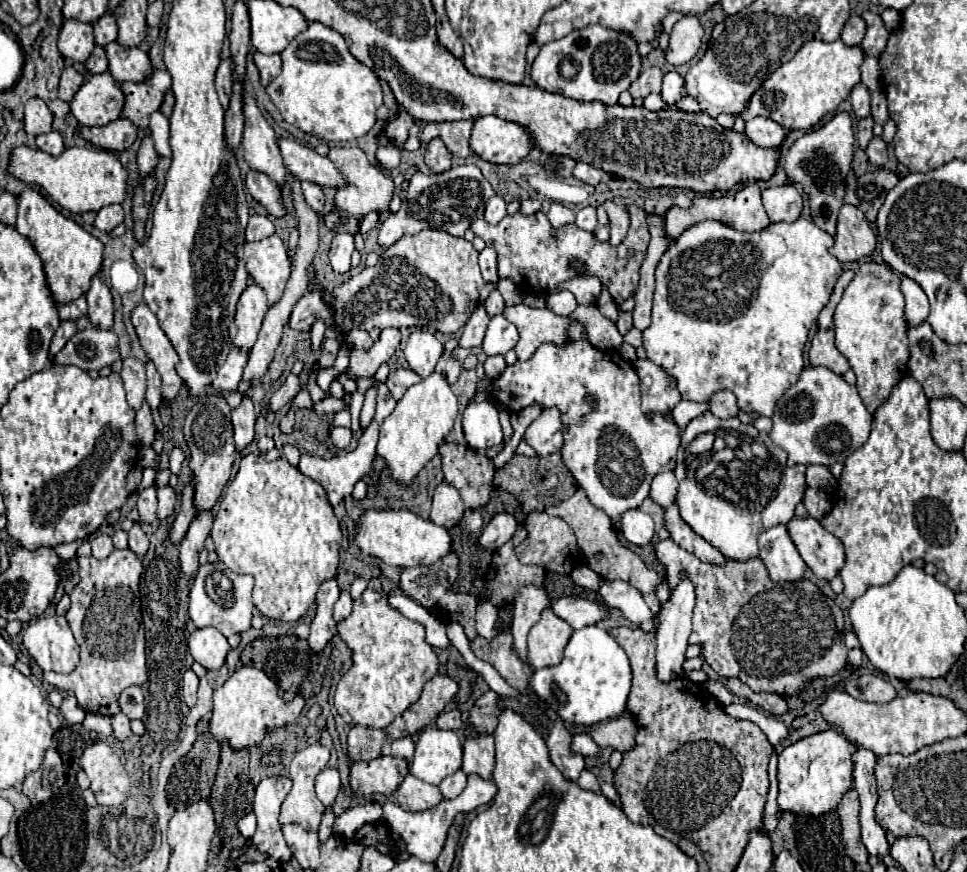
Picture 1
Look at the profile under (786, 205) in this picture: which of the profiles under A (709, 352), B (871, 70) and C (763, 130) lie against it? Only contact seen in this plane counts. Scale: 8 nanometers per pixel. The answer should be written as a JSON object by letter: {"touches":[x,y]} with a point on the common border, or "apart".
{"A":{"touches":[786,221]},"B":"apart","C":"apart"}

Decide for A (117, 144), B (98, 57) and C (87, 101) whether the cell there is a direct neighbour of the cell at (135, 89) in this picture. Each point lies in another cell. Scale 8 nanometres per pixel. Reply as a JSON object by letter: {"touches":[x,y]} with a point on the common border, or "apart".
{"A":{"touches":[131,121]},"B":"apart","C":{"touches":[124,99]}}

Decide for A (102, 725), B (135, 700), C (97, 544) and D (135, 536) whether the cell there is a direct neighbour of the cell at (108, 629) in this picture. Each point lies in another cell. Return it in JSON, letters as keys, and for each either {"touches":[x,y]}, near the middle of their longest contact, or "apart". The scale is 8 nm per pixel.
{"A":{"touches":[98,713]},"B":{"touches":[122,691]},"C":{"touches":[105,557]},"D":{"touches":[134,552]}}

